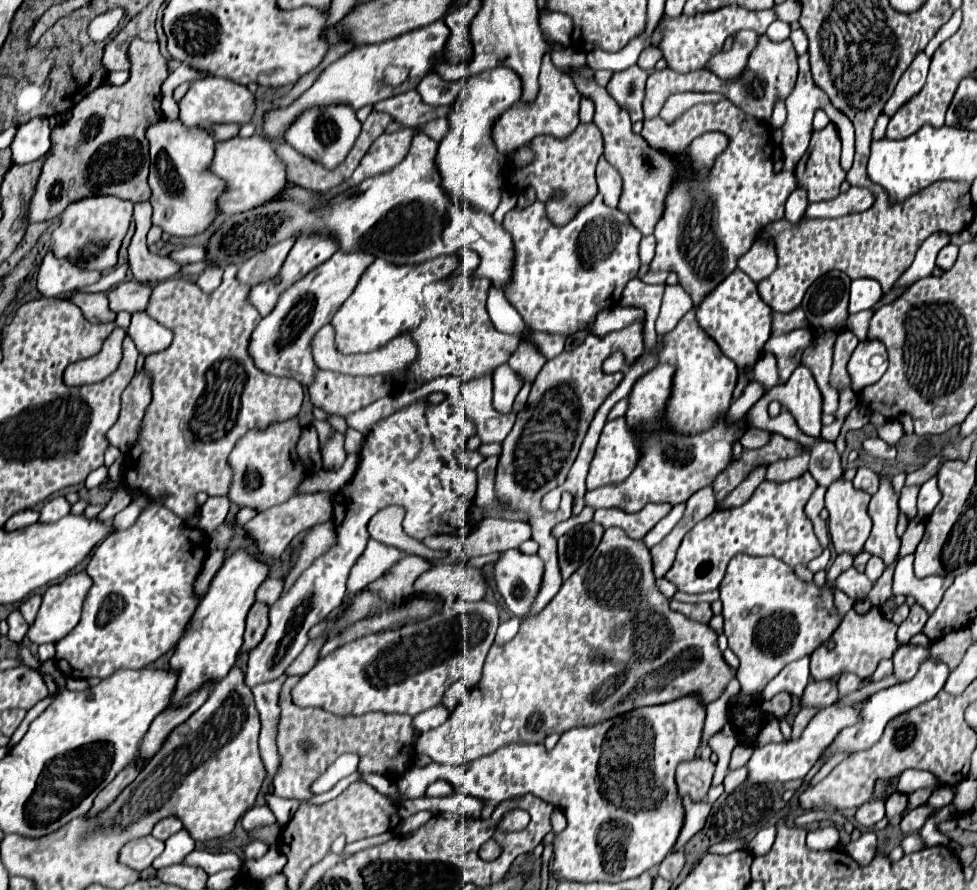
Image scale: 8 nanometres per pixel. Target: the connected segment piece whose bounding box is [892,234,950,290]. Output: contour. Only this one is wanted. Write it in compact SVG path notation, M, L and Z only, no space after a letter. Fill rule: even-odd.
M932 234L922 246L920 250L916 252L916 258L912 262L912 266L904 272L901 277L896 281L892 290L898 290L899 287L910 286L914 284L916 280L920 278L926 278L932 274L932 270L936 268L936 256L940 252L940 248L944 244L950 242L950 236L948 234Z

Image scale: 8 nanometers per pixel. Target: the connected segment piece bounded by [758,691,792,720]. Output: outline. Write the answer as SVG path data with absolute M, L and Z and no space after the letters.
M782 691L769 701L763 701L758 707L760 712L772 712L777 720L786 718L792 706L791 694Z

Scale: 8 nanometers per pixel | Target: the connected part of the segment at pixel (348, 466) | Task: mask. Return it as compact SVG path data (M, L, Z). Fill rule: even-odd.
M348 454L344 466L338 472L320 470L316 474L310 474L306 478L306 484L302 486L306 488L306 492L338 492L356 474L358 462L360 462L358 454Z

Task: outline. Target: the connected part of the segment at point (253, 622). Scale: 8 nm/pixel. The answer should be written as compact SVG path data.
M254 602L254 606L248 612L242 650L252 650L262 640L266 628L268 628L268 604Z

